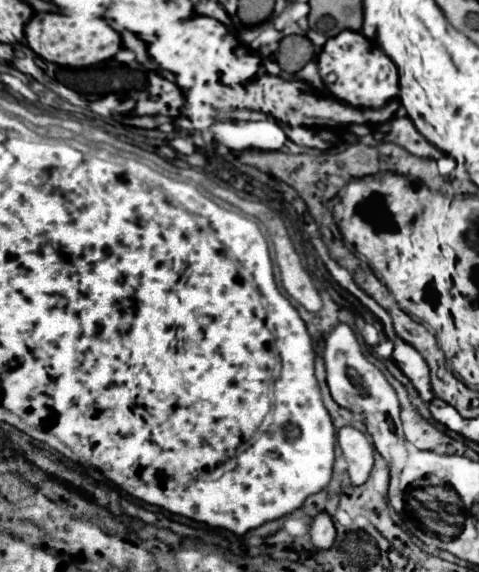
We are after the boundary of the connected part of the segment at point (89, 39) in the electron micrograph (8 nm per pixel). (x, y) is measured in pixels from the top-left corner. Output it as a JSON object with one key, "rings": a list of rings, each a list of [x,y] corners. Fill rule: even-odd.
{"rings":[[[34,14],[24,28],[28,46],[44,60],[62,67],[86,68],[98,62],[110,60],[120,48],[122,40],[116,30],[112,30],[104,20],[80,20],[64,14]]]}

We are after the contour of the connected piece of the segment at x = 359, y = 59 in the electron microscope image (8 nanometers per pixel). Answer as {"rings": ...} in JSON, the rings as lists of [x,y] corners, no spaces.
{"rings":[[[344,30],[330,38],[318,54],[316,64],[326,88],[344,104],[356,108],[380,108],[398,96],[398,70],[394,62],[360,32]]]}

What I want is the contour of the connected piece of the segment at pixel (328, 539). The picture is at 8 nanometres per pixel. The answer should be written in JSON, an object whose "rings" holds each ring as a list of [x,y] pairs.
{"rings":[[[320,512],[316,516],[316,520],[312,522],[310,536],[312,536],[312,544],[316,548],[320,548],[320,550],[332,546],[334,538],[336,538],[336,530],[334,530],[334,524],[332,524],[332,520],[330,520],[330,516],[326,512]]]}

